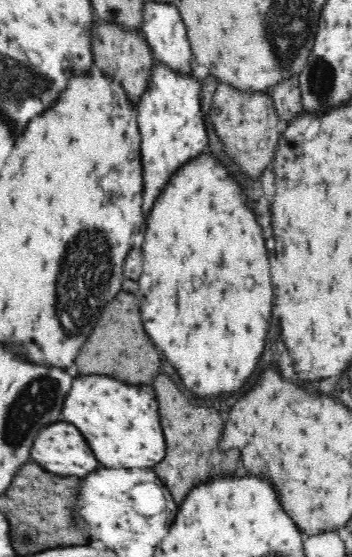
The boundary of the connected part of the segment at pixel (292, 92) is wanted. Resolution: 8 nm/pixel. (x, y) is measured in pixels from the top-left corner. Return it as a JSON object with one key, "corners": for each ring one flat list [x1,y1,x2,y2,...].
{"corners":[[297,76,281,82,275,90,273,90,274,108,281,118,282,126,285,127,285,122,291,124,299,114,303,114,303,106,301,106,301,90,299,90,299,80]]}

